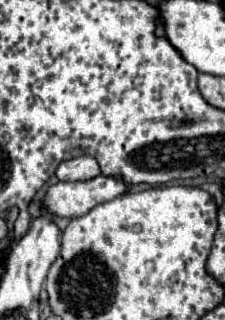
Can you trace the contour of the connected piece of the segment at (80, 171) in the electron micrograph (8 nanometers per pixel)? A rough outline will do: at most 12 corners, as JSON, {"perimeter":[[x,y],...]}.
{"perimeter":[[88,155],[60,163],[58,181],[86,181],[100,175]]}

